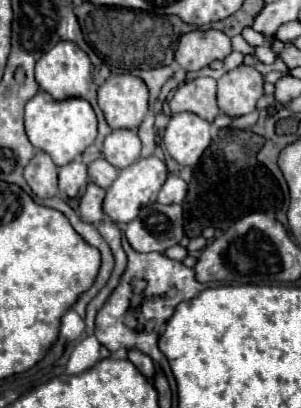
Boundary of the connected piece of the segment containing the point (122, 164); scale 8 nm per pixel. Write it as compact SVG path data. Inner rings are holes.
M112 130L104 140L104 158L116 168L126 168L140 158L140 148L136 130Z

